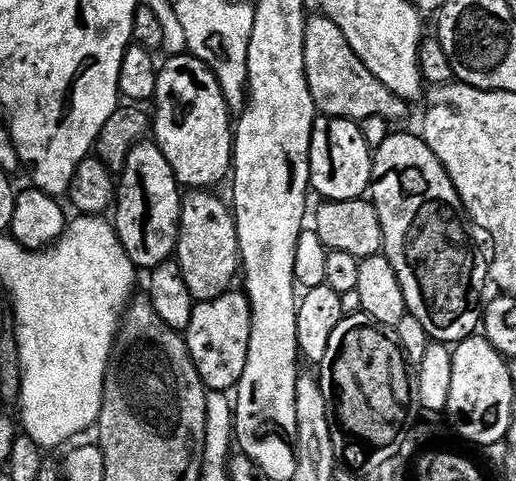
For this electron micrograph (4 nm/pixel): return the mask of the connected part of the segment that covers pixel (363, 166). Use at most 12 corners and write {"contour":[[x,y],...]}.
{"contour":[[319,116],[308,181],[326,201],[357,201],[372,185],[363,126]]}

